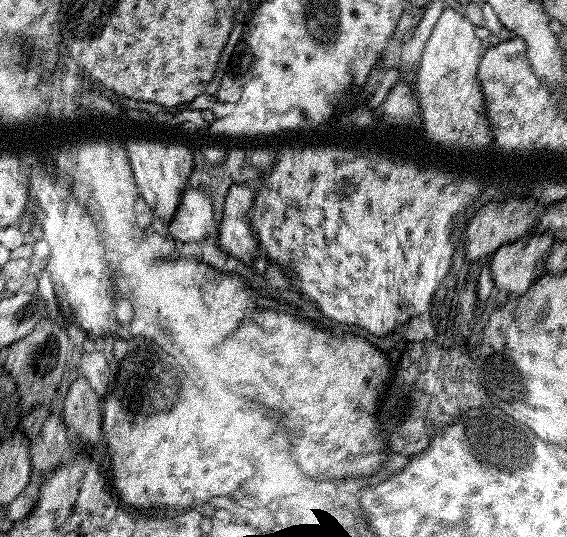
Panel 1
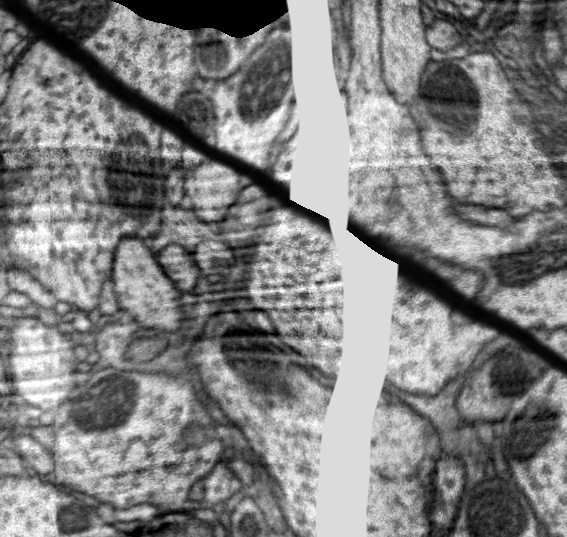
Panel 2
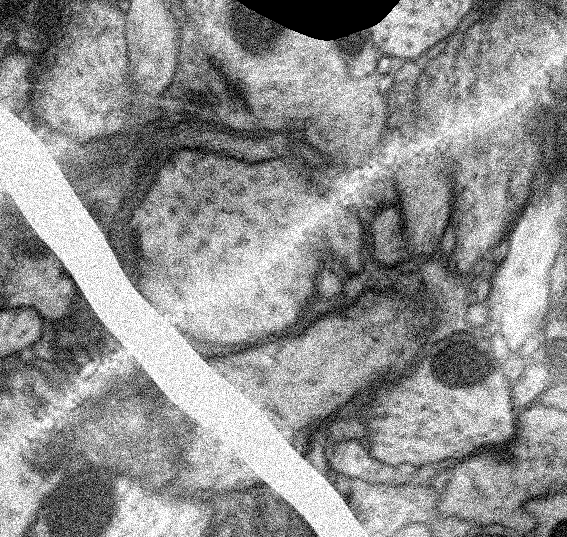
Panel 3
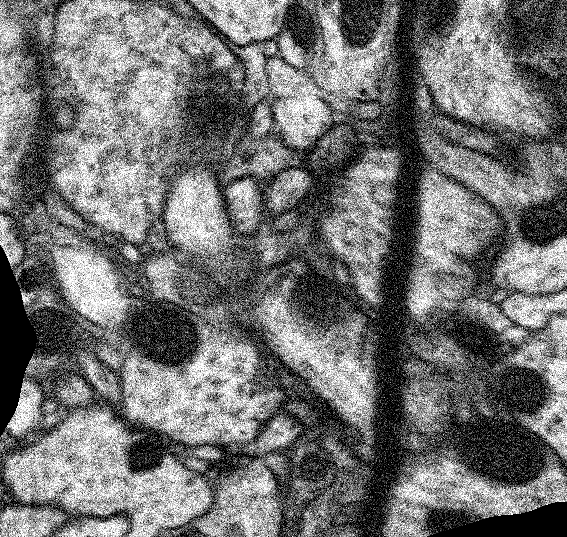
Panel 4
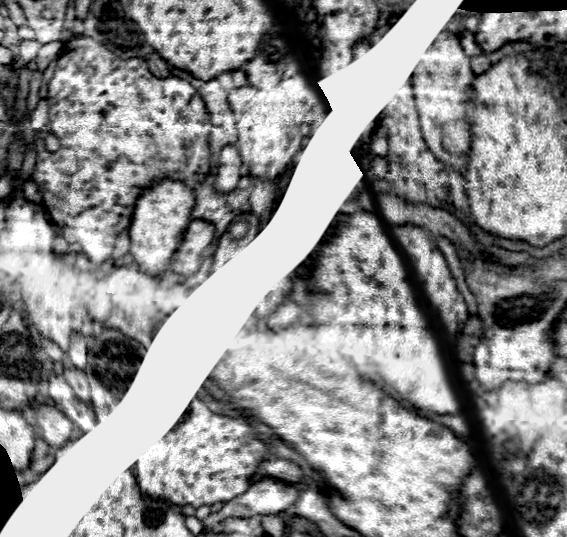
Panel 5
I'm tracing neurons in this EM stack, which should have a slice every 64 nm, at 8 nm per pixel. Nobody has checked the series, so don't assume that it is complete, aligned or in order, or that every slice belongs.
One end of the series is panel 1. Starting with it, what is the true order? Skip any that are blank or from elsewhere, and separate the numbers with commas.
1, 3, 5, 4, 2

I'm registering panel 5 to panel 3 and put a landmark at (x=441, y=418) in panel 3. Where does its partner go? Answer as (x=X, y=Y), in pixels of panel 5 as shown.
(x=189, y=459)

